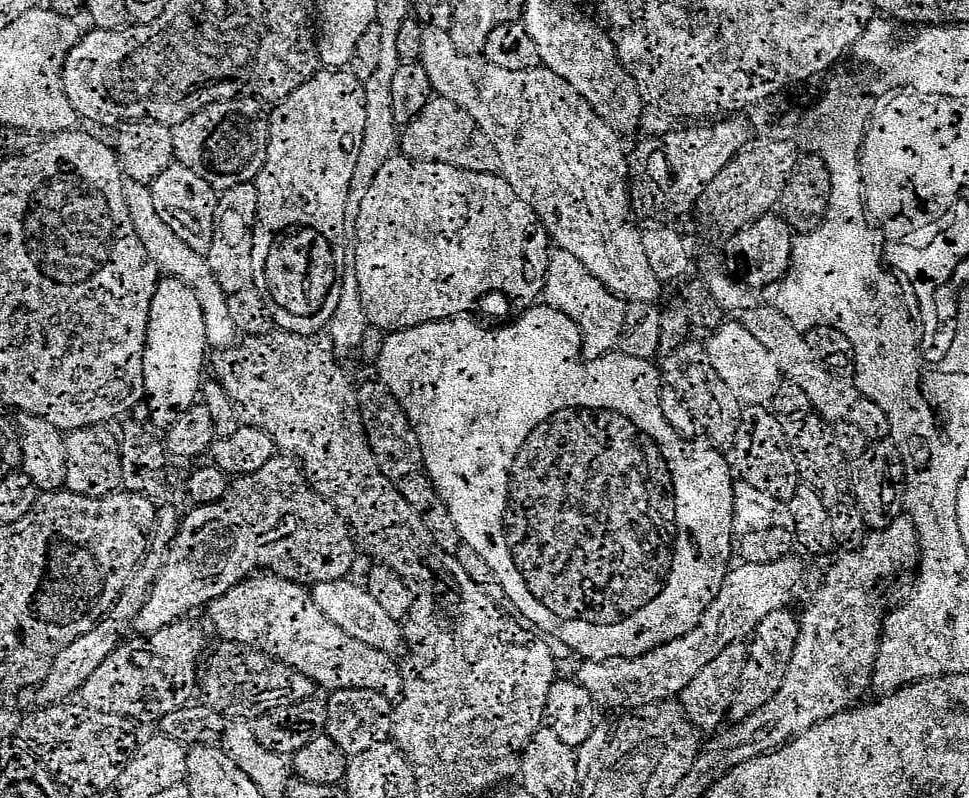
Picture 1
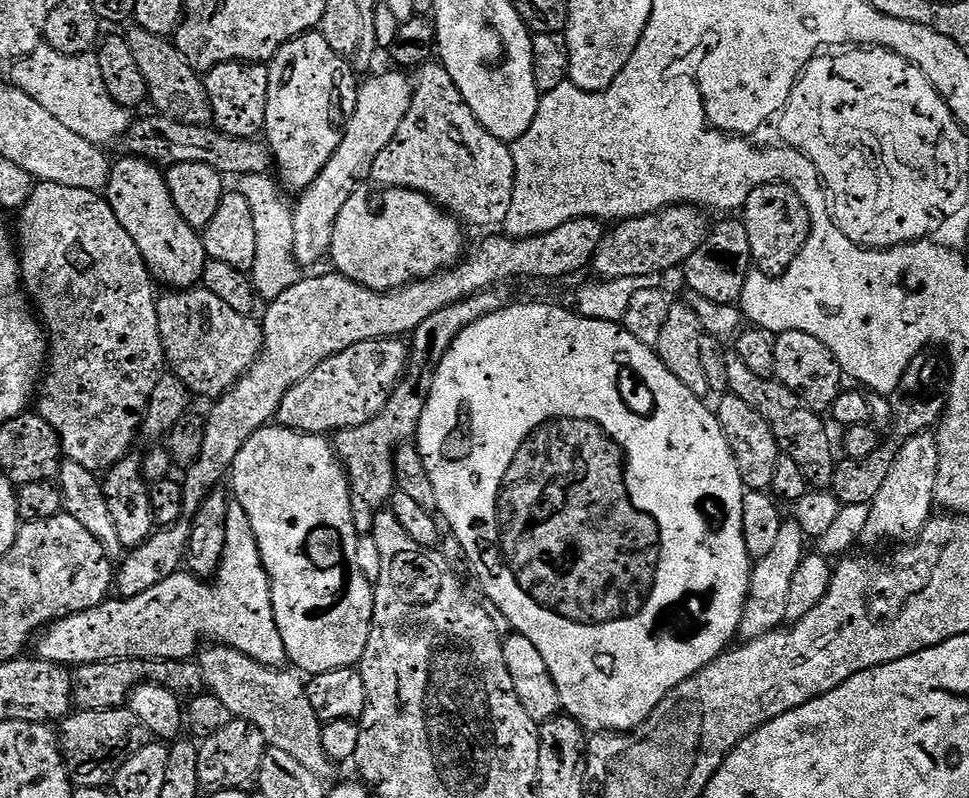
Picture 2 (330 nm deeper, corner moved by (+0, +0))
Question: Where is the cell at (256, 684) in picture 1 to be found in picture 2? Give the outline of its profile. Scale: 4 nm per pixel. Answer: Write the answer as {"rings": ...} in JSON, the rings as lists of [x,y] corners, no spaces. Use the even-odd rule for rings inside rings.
{"rings":[[[103,660],[97,664],[82,664],[75,669],[72,698],[77,709],[86,712],[105,712],[125,707],[139,684],[157,684],[175,696],[191,698],[205,691],[206,685],[199,665],[183,660]]]}

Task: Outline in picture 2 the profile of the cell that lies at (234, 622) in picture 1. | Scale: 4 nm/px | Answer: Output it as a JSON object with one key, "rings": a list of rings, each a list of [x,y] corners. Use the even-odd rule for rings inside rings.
{"rings":[[[235,511],[226,514],[226,542],[220,568],[213,580],[205,582],[197,579],[187,571],[178,570],[168,576],[158,586],[150,586],[137,596],[127,598],[105,599],[97,608],[85,612],[75,612],[72,616],[64,616],[61,620],[53,620],[46,631],[35,641],[35,655],[52,664],[72,666],[97,664],[103,660],[183,660],[197,655],[200,640],[208,640],[213,636],[217,645],[224,645],[249,656],[252,661],[268,668],[283,669],[289,661],[285,642],[278,631],[274,618],[272,588],[269,576],[265,572],[258,550],[258,542],[254,538],[250,518],[237,516]]]}

